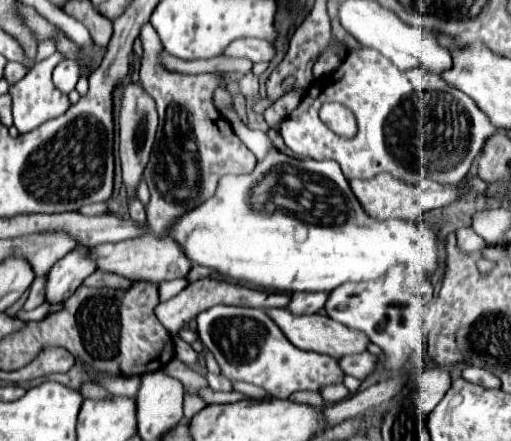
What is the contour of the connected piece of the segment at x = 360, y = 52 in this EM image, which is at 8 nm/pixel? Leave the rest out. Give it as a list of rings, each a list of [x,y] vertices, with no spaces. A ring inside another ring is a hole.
[[[359,47],[347,53],[341,67],[321,79],[315,79],[313,85],[305,91],[303,101],[295,111],[291,111],[281,123],[281,135],[285,145],[297,157],[309,159],[331,159],[341,165],[343,175],[351,179],[371,179],[379,173],[391,173],[397,179],[407,183],[415,183],[419,179],[433,179],[439,183],[461,183],[479,155],[487,137],[495,131],[489,117],[473,103],[471,97],[461,93],[459,89],[445,83],[437,73],[425,69],[409,69],[401,71],[385,59],[385,55],[373,51],[371,47]],[[325,103],[341,103],[353,111],[357,119],[357,135],[341,137],[335,135],[321,119],[319,109]]]

